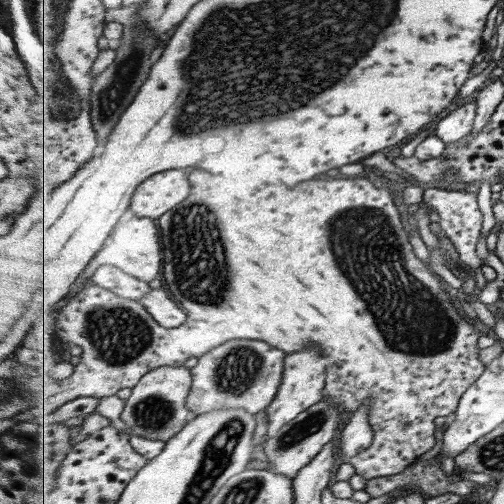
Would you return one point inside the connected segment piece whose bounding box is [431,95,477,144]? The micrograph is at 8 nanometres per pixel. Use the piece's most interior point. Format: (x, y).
(454, 125)

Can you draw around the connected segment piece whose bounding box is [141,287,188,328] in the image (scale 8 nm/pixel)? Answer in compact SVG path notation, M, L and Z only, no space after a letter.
M163 288L149 291L141 303L152 314L160 326L165 328L177 328L185 324L188 315L185 309L179 308L173 299L169 298L169 292Z

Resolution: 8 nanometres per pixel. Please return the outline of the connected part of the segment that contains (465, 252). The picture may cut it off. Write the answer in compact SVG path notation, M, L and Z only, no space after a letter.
M428 188L423 192L423 200L439 214L440 228L452 241L459 255L459 262L469 267L471 274L474 273L474 270L479 270L484 262L477 256L477 244L479 244L479 236L481 228L483 228L483 214L481 214L482 210L478 203L478 194L465 190L450 191L447 189Z

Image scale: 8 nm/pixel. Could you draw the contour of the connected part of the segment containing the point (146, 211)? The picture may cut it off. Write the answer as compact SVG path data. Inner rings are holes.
M173 169L150 176L132 198L130 210L137 216L159 220L191 195L192 181L183 170Z

